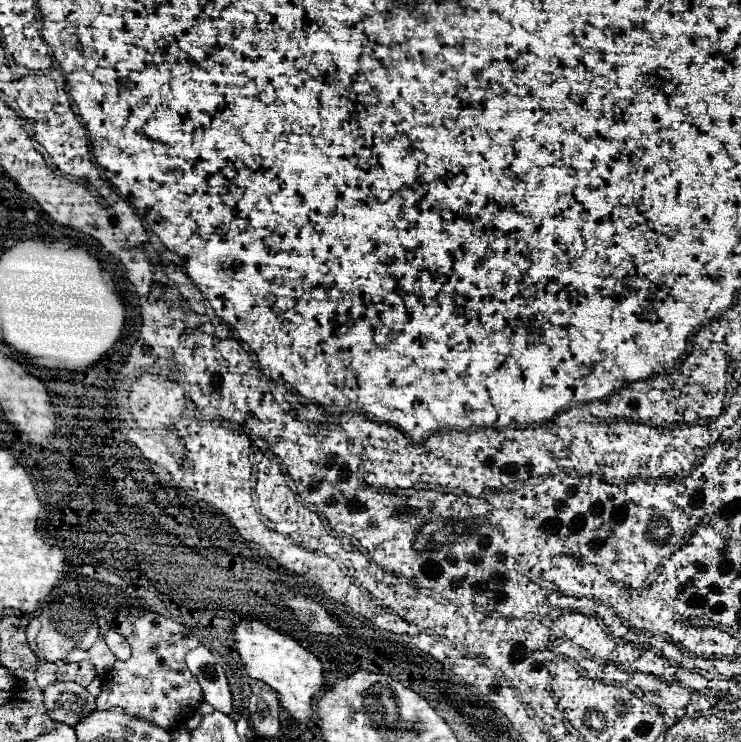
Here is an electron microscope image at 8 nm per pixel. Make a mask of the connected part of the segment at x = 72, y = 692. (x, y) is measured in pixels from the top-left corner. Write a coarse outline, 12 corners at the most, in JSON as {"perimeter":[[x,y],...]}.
{"perimeter":[[73,682],[43,690],[43,706],[67,726],[95,710],[95,698]]}

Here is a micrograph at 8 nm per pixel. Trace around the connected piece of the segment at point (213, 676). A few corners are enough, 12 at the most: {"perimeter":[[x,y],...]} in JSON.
{"perimeter":[[205,646],[185,662],[201,684],[203,700],[231,714],[229,684],[221,664]]}

